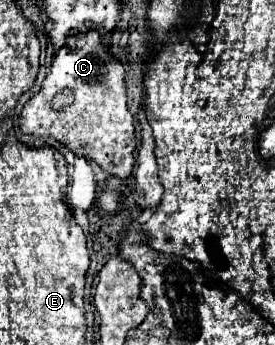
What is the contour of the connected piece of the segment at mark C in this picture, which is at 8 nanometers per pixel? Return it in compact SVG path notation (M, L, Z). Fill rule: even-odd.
M99 31L69 35L65 45L53 55L51 69L41 83L37 95L33 95L19 115L23 133L35 137L53 137L69 147L75 155L83 155L101 165L115 177L127 177L133 169L133 151L137 147L133 115L127 109L125 93L125 67L101 41ZM63 91L73 91L73 103L61 111L51 107L53 97Z

